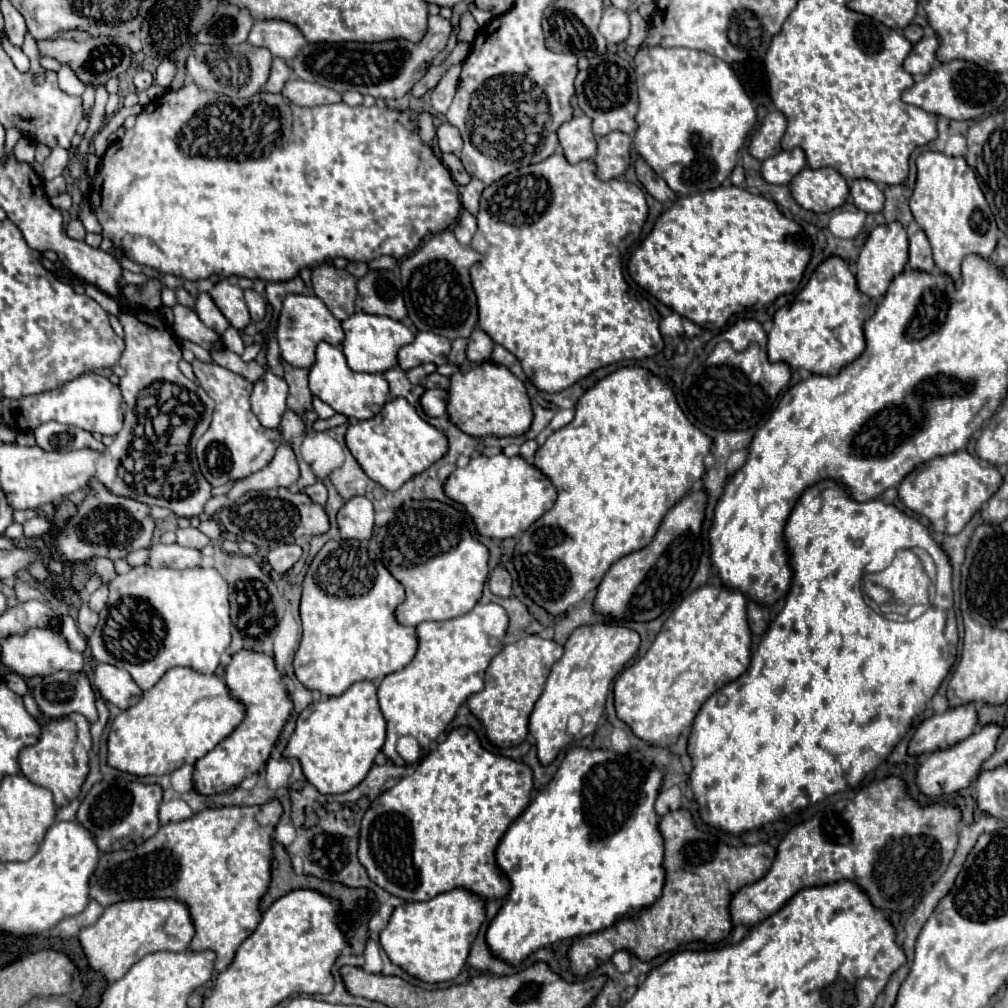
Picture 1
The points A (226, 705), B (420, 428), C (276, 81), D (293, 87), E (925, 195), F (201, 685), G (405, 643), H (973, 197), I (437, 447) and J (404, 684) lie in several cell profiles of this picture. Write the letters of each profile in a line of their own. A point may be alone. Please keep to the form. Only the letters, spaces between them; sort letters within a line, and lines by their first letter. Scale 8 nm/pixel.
A F
B I
C
D
E H
G
J

